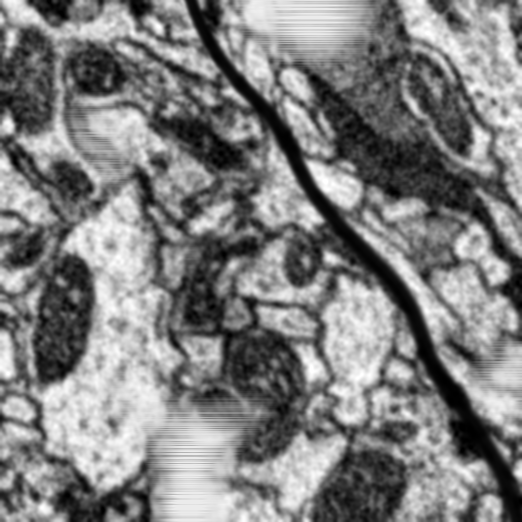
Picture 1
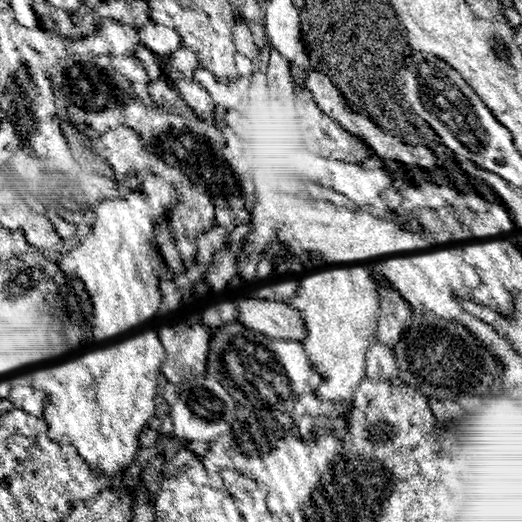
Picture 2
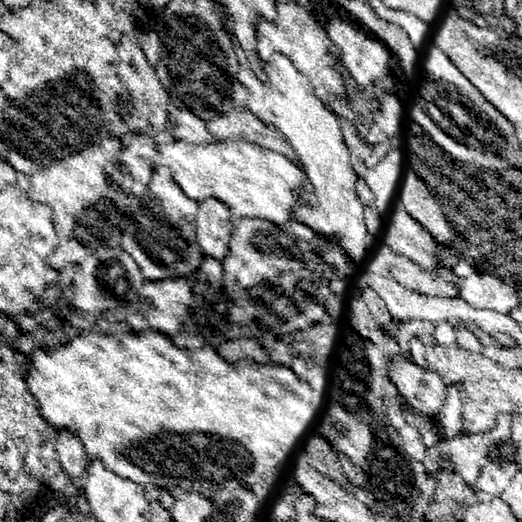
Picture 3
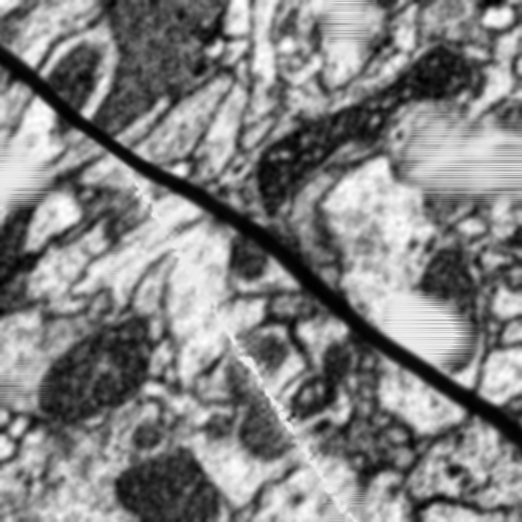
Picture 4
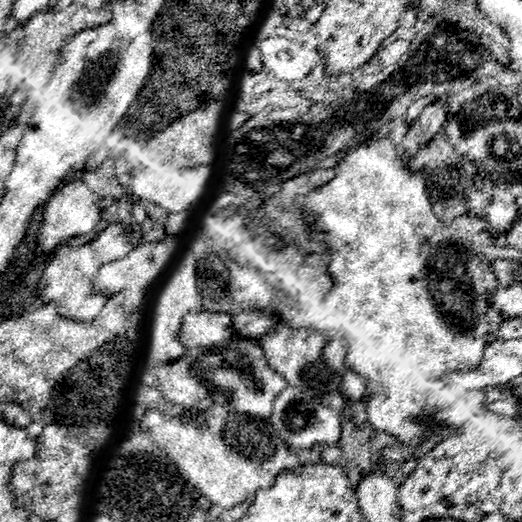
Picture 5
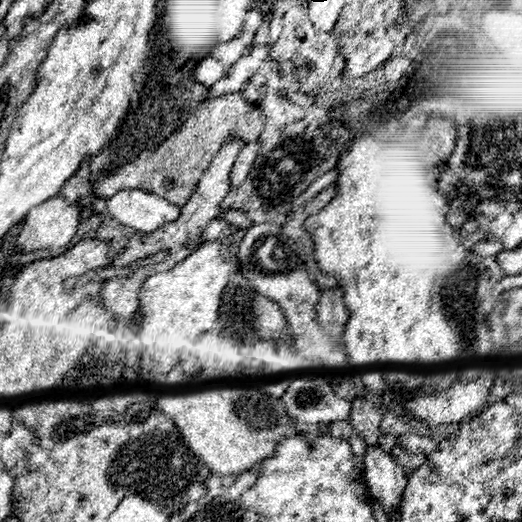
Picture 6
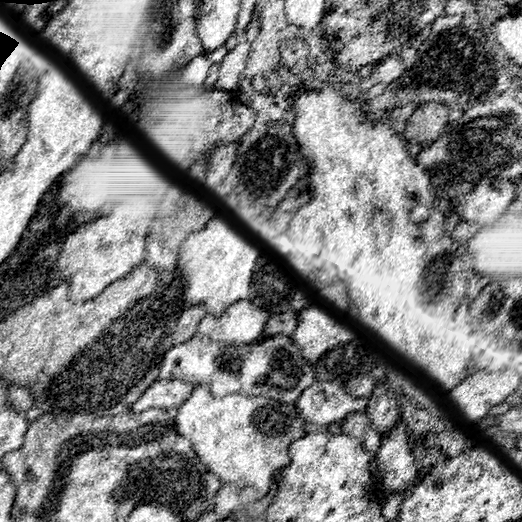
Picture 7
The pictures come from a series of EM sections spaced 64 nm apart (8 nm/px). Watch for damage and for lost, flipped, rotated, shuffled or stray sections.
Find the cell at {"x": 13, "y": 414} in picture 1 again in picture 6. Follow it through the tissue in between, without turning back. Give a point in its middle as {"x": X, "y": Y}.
{"x": 460, "y": 402}

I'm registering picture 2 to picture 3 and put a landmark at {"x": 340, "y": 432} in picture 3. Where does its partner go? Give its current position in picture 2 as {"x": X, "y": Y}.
{"x": 118, "y": 139}

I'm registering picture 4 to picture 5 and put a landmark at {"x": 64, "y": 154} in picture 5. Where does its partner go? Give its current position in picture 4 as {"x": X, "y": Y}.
{"x": 56, "y": 142}

